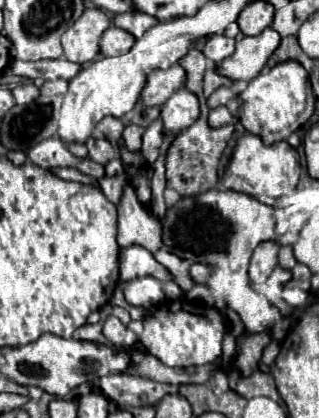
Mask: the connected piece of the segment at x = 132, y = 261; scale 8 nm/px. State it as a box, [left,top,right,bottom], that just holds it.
[120,244,172,282]

